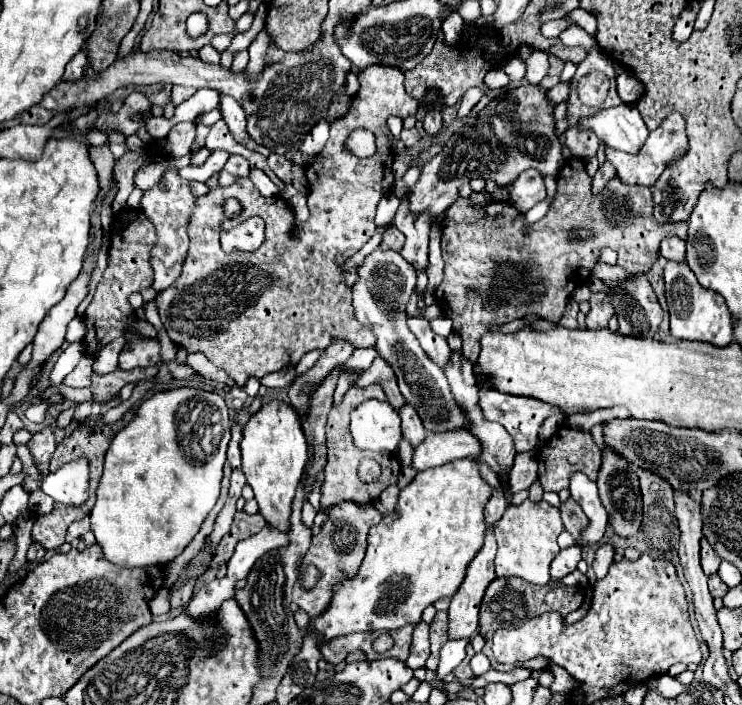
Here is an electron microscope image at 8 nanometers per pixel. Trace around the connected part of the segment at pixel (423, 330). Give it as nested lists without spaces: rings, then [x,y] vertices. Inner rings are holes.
[[[409,318],[407,324],[409,324],[409,330],[417,336],[425,354],[429,354],[429,358],[433,358],[433,362],[437,366],[441,366],[441,370],[445,372],[445,366],[449,366],[449,358],[451,358],[451,348],[447,344],[447,340],[437,336],[431,330],[429,322],[423,318]]]

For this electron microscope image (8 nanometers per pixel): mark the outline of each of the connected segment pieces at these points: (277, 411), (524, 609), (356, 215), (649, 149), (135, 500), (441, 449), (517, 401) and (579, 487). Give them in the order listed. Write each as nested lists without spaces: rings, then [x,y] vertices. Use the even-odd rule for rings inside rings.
[[[271,400],[257,414],[253,414],[243,428],[241,454],[243,474],[247,476],[247,484],[255,492],[259,512],[269,524],[287,532],[291,502],[307,462],[307,438],[303,434],[301,420],[295,408],[283,400]]]
[[[495,578],[483,596],[481,602],[481,620],[479,620],[479,632],[485,638],[485,648],[491,650],[491,636],[499,628],[517,628],[523,626],[527,620],[543,614],[543,612],[559,612],[561,616],[567,616],[569,612],[577,610],[583,604],[583,590],[579,586],[565,586],[561,580],[551,580],[545,586],[537,586],[531,582],[525,582],[521,578]]]
[[[369,66],[365,70],[359,70],[359,92],[351,98],[349,112],[337,120],[331,122],[331,136],[325,144],[325,148],[319,152],[317,162],[307,166],[305,176],[309,180],[309,210],[311,218],[301,228],[299,236],[293,236],[295,218],[291,206],[281,198],[265,198],[259,194],[259,190],[253,186],[249,178],[237,180],[229,188],[213,188],[205,196],[197,198],[197,206],[193,208],[193,214],[189,216],[189,254],[183,264],[181,276],[169,286],[167,290],[159,292],[155,298],[159,318],[169,334],[169,338],[175,342],[175,346],[185,348],[187,352],[201,352],[205,354],[217,368],[225,370],[231,380],[235,380],[237,386],[243,386],[247,378],[253,374],[257,378],[263,378],[269,372],[277,372],[283,366],[297,364],[303,354],[325,348],[333,338],[345,338],[353,348],[375,348],[373,332],[361,326],[353,314],[353,302],[351,302],[351,288],[345,286],[345,278],[341,276],[343,262],[353,256],[359,248],[363,248],[371,236],[377,232],[377,226],[373,222],[375,208],[381,196],[385,196],[395,182],[395,176],[391,172],[393,164],[393,148],[389,140],[389,116],[415,116],[419,110],[419,102],[413,102],[403,86],[403,72],[395,70],[393,66]],[[355,128],[367,128],[375,134],[377,152],[371,158],[357,158],[351,154],[345,146],[349,134]],[[229,198],[239,200],[241,204],[241,218],[249,216],[261,216],[267,224],[265,228],[265,242],[255,252],[233,252],[227,254],[221,248],[221,232],[231,222],[237,226],[240,221],[235,218],[227,218],[225,214],[225,202]]]
[[[669,114],[661,126],[657,130],[653,130],[645,142],[645,148],[641,148],[637,154],[627,154],[627,152],[619,152],[619,150],[611,150],[607,148],[605,154],[609,158],[609,162],[615,166],[617,174],[621,176],[623,182],[627,184],[645,184],[645,186],[653,186],[655,180],[661,176],[663,168],[675,160],[677,156],[681,156],[687,148],[687,136],[685,136],[685,120],[681,114]]]
[[[185,386],[157,392],[141,402],[133,420],[115,434],[105,454],[97,502],[89,514],[91,530],[109,562],[123,568],[169,564],[185,550],[219,498],[225,452],[231,440],[229,428],[229,408],[215,392]]]
[[[447,430],[445,434],[427,434],[423,444],[413,452],[413,468],[425,470],[457,458],[473,458],[481,454],[481,444],[467,430]]]
[[[491,390],[491,392],[479,392],[479,406],[483,408],[483,414],[487,420],[491,422],[499,422],[505,426],[505,430],[511,434],[511,438],[515,440],[515,448],[517,452],[529,452],[533,450],[535,442],[537,442],[537,434],[539,434],[539,428],[543,424],[545,418],[553,416],[553,414],[559,414],[559,416],[565,416],[557,406],[553,404],[547,404],[547,402],[541,402],[537,398],[521,398],[521,396],[513,396],[513,394],[501,394],[497,390]]]
[[[577,472],[571,476],[571,498],[583,508],[583,512],[589,516],[591,524],[587,526],[587,530],[583,532],[583,544],[593,544],[593,542],[599,542],[603,532],[605,532],[605,526],[607,526],[607,512],[601,504],[601,498],[599,498],[599,490],[597,490],[597,484]]]

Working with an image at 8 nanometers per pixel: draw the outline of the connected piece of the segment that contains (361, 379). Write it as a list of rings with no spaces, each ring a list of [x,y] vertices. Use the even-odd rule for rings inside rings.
[[[375,358],[371,368],[361,372],[357,376],[357,380],[353,382],[353,386],[369,386],[369,384],[379,384],[387,394],[387,402],[395,410],[401,410],[401,406],[407,404],[403,394],[399,392],[399,386],[397,386],[397,380],[395,380],[395,374],[393,374],[391,366],[383,358]]]

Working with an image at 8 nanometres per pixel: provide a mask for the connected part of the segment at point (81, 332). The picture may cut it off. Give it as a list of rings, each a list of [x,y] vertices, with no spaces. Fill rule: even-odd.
[[[75,317],[67,327],[65,339],[69,343],[81,342],[85,336],[85,325],[81,318]]]

